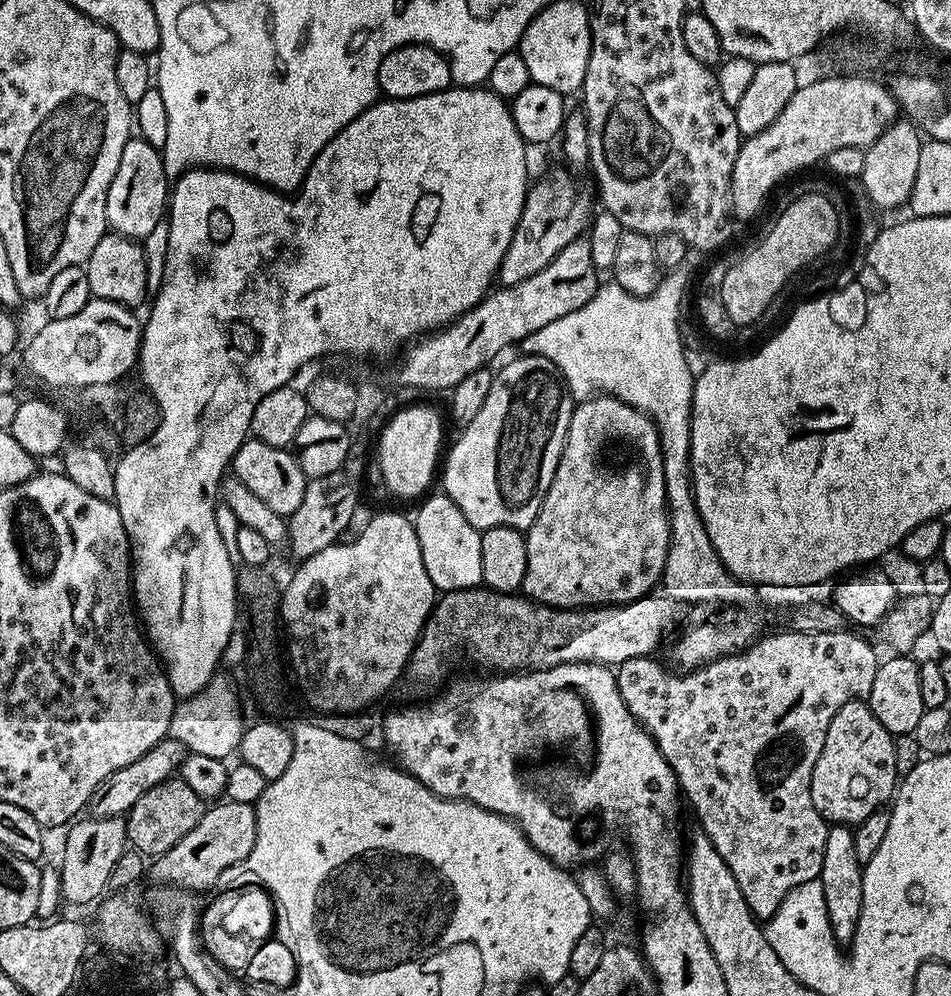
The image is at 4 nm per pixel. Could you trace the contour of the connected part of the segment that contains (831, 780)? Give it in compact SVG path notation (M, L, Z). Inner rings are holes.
M860 698L849 700L847 704L841 706L838 714L834 714L826 730L826 742L822 746L822 754L818 754L818 762L812 768L812 778L807 781L806 786L810 790L812 805L833 825L855 826L854 824L870 819L875 814L876 807L884 803L887 805L897 791L895 753L896 741L893 733L888 732L882 722L878 722L878 718L868 708L867 703Z

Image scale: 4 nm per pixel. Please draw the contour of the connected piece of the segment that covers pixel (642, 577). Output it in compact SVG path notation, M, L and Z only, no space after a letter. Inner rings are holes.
M597 394L572 409L564 449L536 521L526 529L526 574L522 592L549 608L629 604L661 583L668 553L670 513L664 481L664 457L656 423L617 396ZM624 440L636 440L636 448Z

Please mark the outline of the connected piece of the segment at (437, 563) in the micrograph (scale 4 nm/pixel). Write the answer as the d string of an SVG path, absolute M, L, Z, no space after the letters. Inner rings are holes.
M446 494L429 495L424 505L414 515L418 546L422 550L422 562L426 566L426 574L430 582L441 593L461 592L463 588L476 588L482 581L482 542L481 529L475 528L458 510L458 506Z

